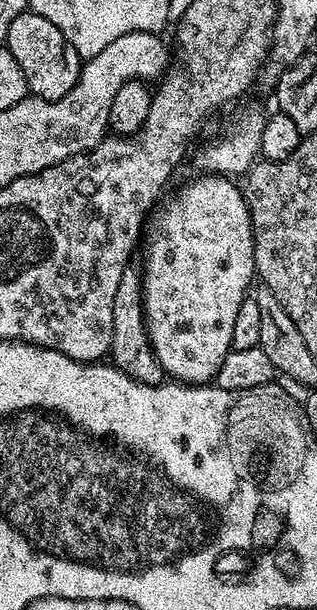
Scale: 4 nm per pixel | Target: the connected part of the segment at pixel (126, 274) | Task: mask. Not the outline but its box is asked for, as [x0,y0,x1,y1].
[109,266,167,386]

